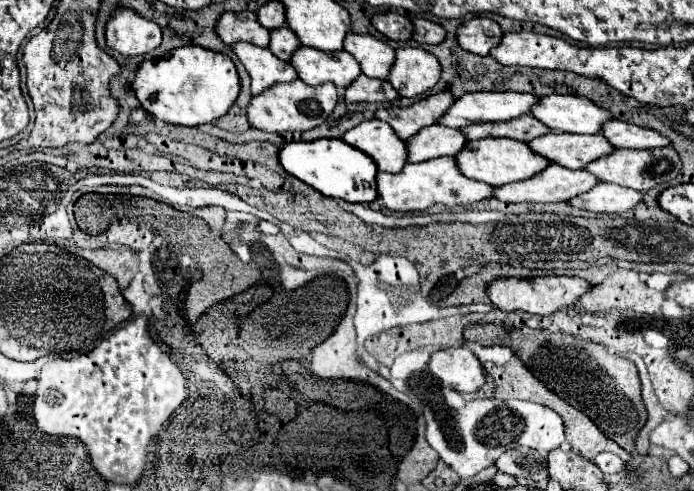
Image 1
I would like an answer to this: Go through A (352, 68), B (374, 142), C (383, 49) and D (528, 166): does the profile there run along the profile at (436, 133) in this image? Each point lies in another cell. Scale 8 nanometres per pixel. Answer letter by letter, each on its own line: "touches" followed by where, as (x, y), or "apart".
A: apart
B: touches (406, 151)
C: apart
D: touches (460, 149)

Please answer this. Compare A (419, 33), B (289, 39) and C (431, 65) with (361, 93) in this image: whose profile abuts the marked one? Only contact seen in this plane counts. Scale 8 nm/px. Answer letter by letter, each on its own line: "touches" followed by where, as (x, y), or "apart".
A: apart
B: apart
C: touches (392, 87)

